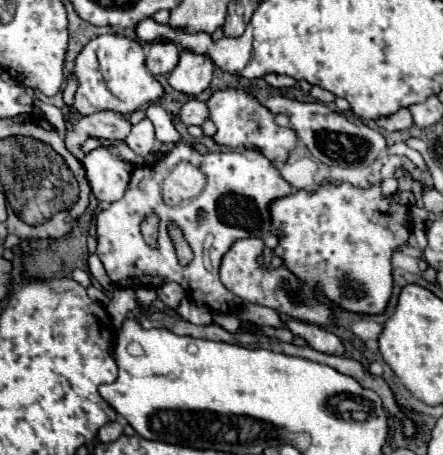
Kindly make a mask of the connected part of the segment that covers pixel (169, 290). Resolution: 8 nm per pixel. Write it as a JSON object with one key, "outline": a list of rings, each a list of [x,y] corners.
{"outline":[[[165,282],[165,284],[161,284],[161,286],[157,288],[157,296],[159,296],[159,300],[161,300],[165,306],[175,308],[175,306],[185,298],[185,292],[183,292],[183,288],[181,288],[179,284],[175,284],[175,282]]]}

